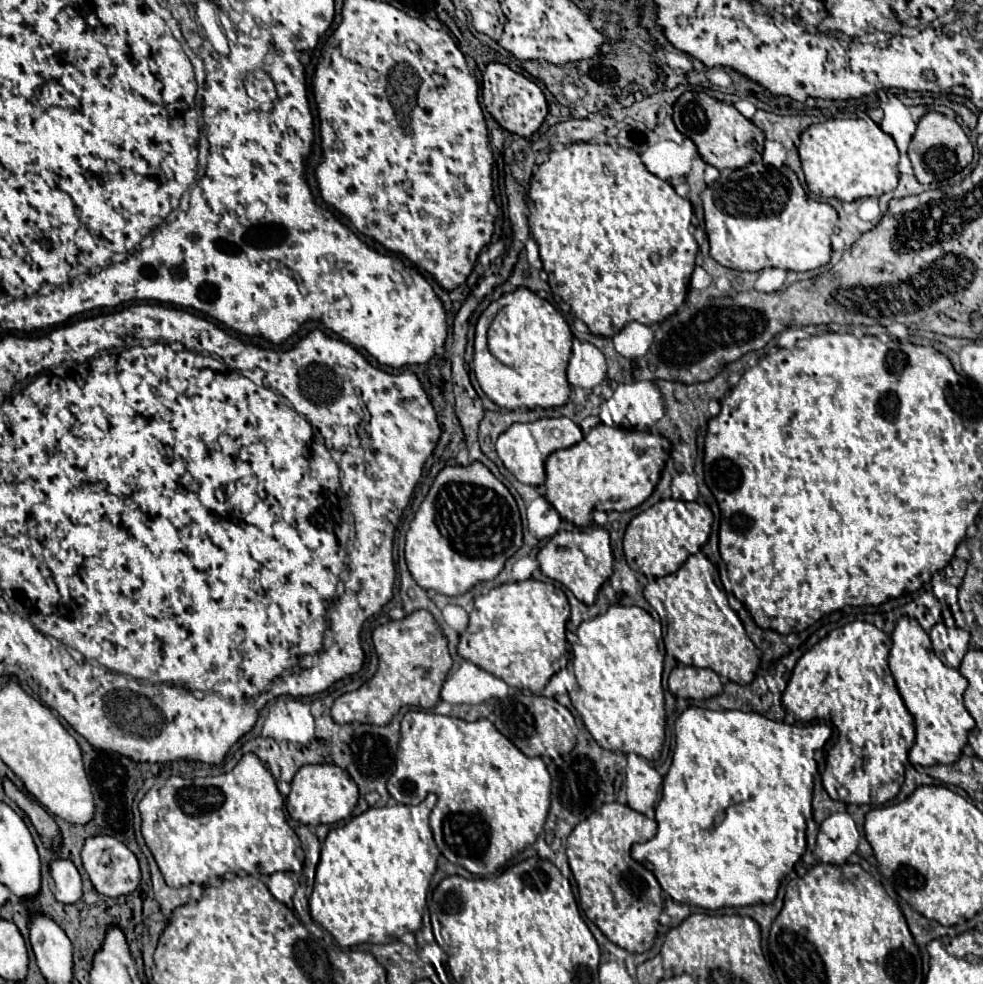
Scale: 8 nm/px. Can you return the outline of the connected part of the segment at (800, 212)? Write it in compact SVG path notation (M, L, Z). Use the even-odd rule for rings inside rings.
M750 163L742 169L736 169L736 171L722 171L720 179L714 181L712 185L708 185L704 191L702 191L702 201L704 201L704 219L706 219L706 233L708 233L708 241L710 241L710 255L718 261L718 263L724 263L724 267L730 267L730 269L738 269L738 271L762 271L766 267L780 267L780 269L788 269L788 271L810 271L810 269L816 269L816 267L822 267L830 261L830 253L832 253L832 245L830 245L830 237L834 233L834 227L836 227L836 221L838 221L838 213L832 205L828 203L820 203L820 201L814 201L806 195L806 191L802 189L798 177L794 171L790 171L788 167L768 167L764 163Z

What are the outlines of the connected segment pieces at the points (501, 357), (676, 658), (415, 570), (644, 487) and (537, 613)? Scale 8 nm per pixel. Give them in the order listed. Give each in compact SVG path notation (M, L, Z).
M518 287L514 293L502 295L498 301L498 313L488 327L488 351L496 363L492 367L480 367L476 379L482 391L504 409L534 409L534 407L562 407L570 399L570 383L566 381L566 361L572 349L572 331L564 317L534 291Z
M700 551L690 555L688 561L678 571L655 579L653 585L647 584L643 589L644 598L659 614L662 627L666 627L664 644L667 655L664 660L662 686L668 699L670 697L668 678L677 662L684 665L696 665L696 667L708 667L708 669L716 671L720 677L728 677L730 681L734 681L738 685L748 685L754 679L754 673L760 665L760 651L750 641L739 614L729 605L726 592L715 584L715 573L715 566Z
M474 461L466 467L462 465L448 465L444 467L426 499L422 501L420 509L416 511L410 529L406 533L406 563L414 577L414 581L422 589L432 589L442 595L462 595L468 589L472 589L480 581L494 579L508 557L512 557L522 545L522 523L518 505L512 497L512 493L506 489L502 481L498 481L488 467L484 467L480 461Z
M598 423L578 445L554 451L546 459L546 499L562 515L562 519L580 527L592 523L592 513L596 509L634 509L656 489L670 449L672 443L660 433Z
M536 579L504 583L476 597L474 609L470 611L470 625L466 633L460 635L458 653L466 661L472 661L480 669L494 673L494 677L500 677L502 681L506 681L516 689L528 689L532 693L540 693L550 681L550 677L567 665L566 621L569 617L570 605L560 585Z

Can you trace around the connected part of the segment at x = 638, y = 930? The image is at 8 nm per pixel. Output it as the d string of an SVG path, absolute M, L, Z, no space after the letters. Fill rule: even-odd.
M606 803L574 827L566 845L584 915L598 925L610 941L630 953L644 953L652 947L658 917L664 909L660 883L644 865L630 857L630 847L652 839L656 829L658 825L654 819L648 819L628 805Z

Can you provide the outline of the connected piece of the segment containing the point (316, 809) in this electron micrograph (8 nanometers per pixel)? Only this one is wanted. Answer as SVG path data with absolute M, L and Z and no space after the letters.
M318 763L318 765L304 765L292 779L292 791L286 797L286 809L294 821L304 825L328 825L338 823L352 815L358 803L358 785L348 775L346 769L332 765L332 763Z

